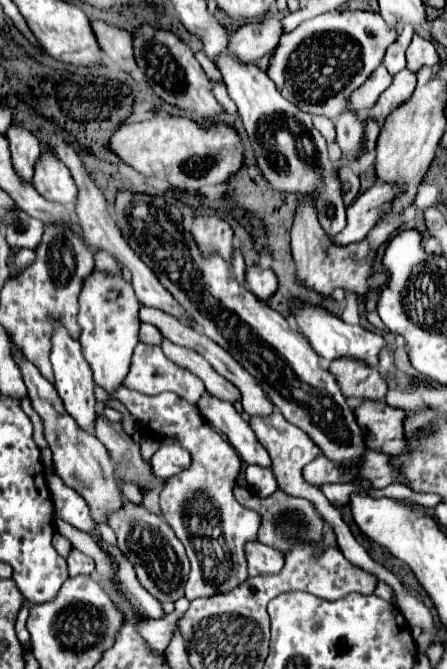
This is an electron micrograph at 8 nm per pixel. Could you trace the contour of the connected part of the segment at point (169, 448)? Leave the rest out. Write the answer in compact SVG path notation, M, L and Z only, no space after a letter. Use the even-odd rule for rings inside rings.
M163 443L155 455L151 457L151 471L157 479L169 479L181 471L185 471L191 463L191 457L187 451L183 451L179 445L167 445Z

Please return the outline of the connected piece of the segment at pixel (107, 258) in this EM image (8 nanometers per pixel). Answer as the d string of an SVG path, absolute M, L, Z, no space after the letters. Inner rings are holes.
M103 249L95 251L95 269L97 271L111 271L111 273L121 273L121 267L117 265L117 261L113 259L113 255L109 255Z

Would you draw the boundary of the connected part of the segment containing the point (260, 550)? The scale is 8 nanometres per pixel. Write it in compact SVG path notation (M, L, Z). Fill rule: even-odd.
M247 541L245 553L249 563L249 577L275 573L283 567L283 553L259 541Z

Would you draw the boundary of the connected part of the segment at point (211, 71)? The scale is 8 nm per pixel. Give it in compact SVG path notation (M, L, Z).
M199 51L199 53L195 53L195 57L197 57L197 61L203 65L203 70L205 71L206 75L213 79L213 81L222 81L223 78L219 71L217 71L217 68L214 66L214 64Z

